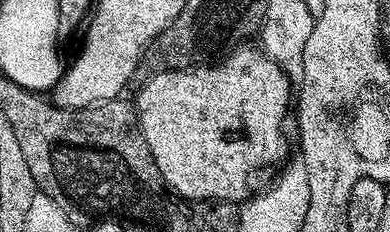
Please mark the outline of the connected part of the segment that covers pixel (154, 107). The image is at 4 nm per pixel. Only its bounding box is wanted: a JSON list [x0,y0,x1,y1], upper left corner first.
[138,43,292,203]

